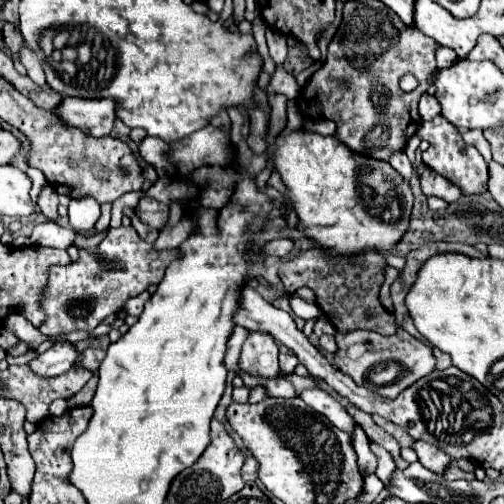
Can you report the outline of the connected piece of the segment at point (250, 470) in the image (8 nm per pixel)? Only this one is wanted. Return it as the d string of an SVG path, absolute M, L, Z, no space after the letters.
M249 455L247 461L245 461L245 465L243 465L243 479L247 483L257 481L257 459L253 455Z

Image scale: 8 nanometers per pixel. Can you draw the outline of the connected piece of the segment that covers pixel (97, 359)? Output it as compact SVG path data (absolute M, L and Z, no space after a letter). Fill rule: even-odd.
M89 347L89 349L85 349L85 353L83 353L83 365L85 365L87 369L91 369L91 371L97 371L103 359L105 359L105 351L103 351L103 349Z

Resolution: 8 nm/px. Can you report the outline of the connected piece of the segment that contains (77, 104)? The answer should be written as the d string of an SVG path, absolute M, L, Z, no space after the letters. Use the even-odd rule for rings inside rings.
M65 97L63 103L57 107L57 117L67 127L77 127L91 137L103 137L111 133L117 119L115 101Z

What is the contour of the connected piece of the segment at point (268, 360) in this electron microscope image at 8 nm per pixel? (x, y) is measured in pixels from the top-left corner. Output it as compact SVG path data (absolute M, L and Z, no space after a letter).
M249 331L249 337L245 339L245 345L241 349L239 365L251 375L277 377L279 371L277 355L279 355L277 343L271 335L261 331Z

